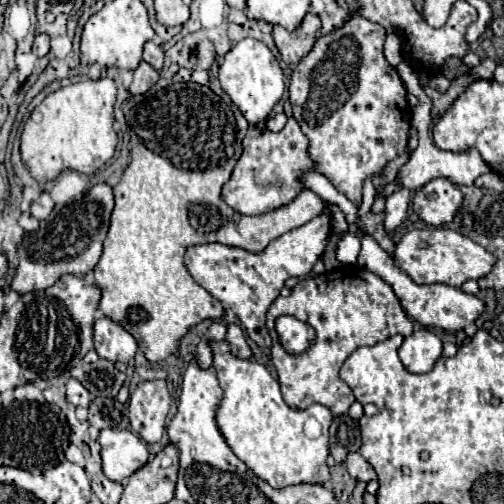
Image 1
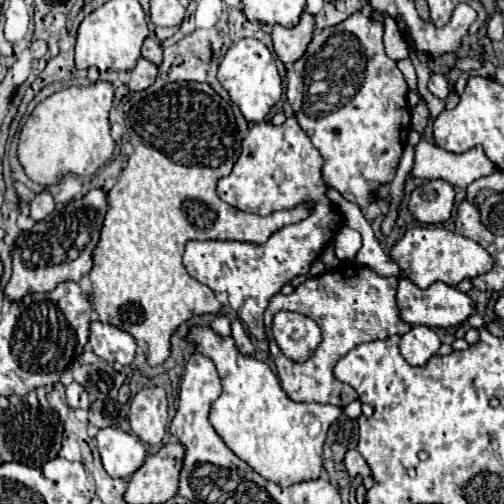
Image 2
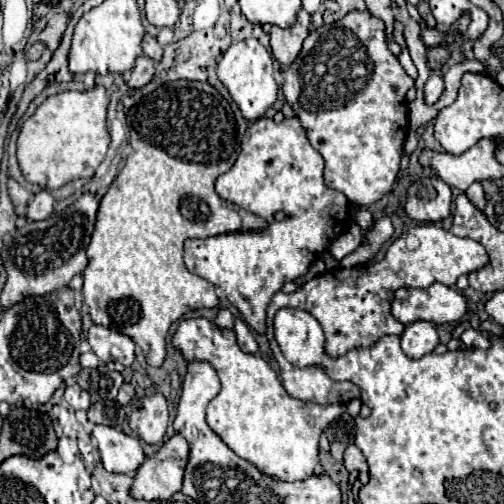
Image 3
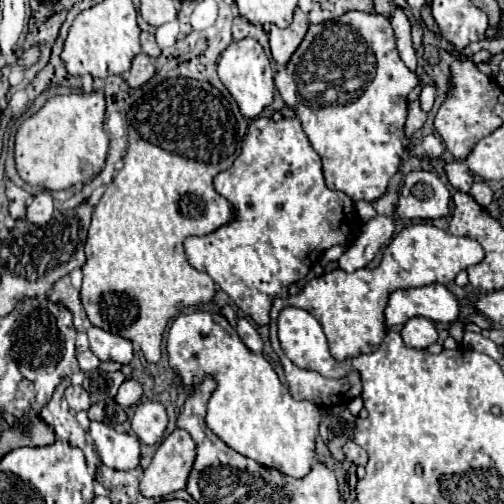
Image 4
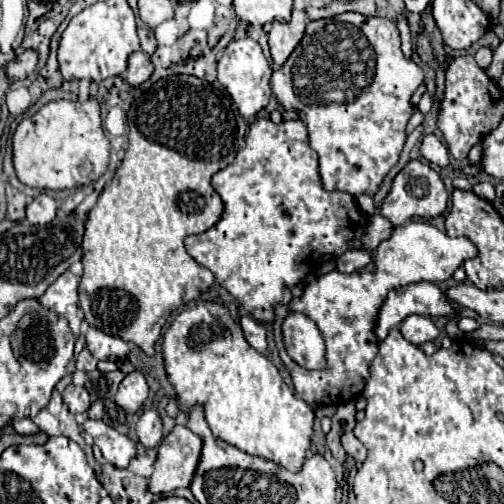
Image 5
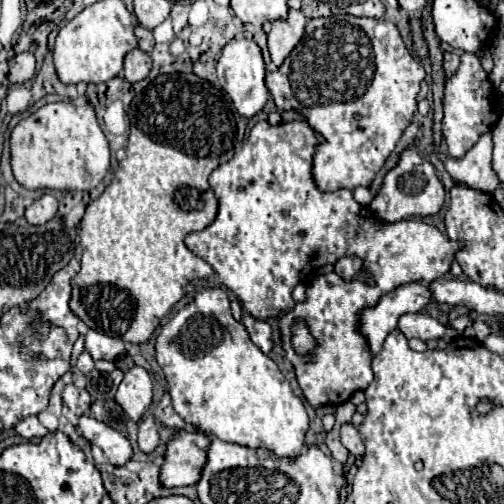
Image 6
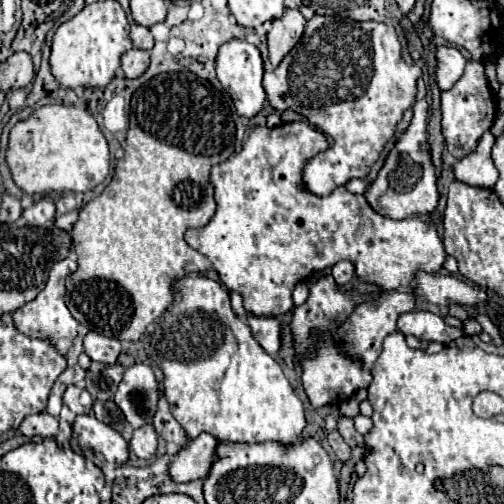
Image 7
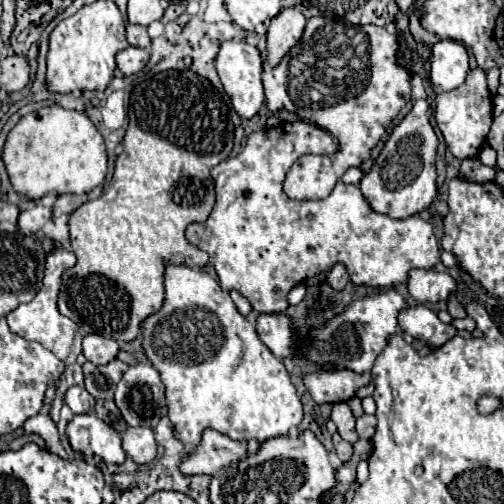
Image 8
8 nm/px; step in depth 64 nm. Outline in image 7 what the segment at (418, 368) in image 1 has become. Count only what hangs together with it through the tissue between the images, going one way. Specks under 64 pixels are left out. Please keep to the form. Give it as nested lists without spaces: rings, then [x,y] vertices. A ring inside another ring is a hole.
[[[412,310],[412,312],[400,314],[398,330],[402,334],[412,334],[418,340],[442,342],[442,344],[448,344],[454,338],[462,336],[460,328],[446,326],[438,314],[432,314],[428,310]]]

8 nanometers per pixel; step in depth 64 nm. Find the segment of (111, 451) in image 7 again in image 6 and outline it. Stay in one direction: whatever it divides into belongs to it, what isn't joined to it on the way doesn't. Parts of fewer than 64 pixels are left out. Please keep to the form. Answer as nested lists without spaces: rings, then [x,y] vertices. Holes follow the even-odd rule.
[[[80,416],[78,418],[78,430],[80,434],[90,440],[94,446],[102,448],[110,464],[124,466],[132,458],[132,446],[128,438],[114,428],[108,428],[104,422],[98,422],[92,416]]]

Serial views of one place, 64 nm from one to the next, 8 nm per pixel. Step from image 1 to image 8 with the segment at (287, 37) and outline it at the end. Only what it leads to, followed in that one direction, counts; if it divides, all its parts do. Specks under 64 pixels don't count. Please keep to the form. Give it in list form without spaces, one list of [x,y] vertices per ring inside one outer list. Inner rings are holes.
[[[284,8],[278,16],[274,16],[270,20],[270,28],[268,28],[268,64],[276,66],[284,54],[288,52],[288,48],[292,48],[306,26],[306,18],[298,8]]]

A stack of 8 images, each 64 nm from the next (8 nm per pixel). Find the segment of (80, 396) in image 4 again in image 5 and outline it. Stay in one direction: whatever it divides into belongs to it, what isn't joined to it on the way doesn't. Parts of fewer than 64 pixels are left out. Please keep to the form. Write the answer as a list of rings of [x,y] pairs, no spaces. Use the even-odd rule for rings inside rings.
[[[66,386],[66,390],[62,392],[62,400],[68,406],[68,410],[72,414],[78,412],[88,412],[90,408],[90,394],[86,392],[86,388],[76,388],[76,386]]]

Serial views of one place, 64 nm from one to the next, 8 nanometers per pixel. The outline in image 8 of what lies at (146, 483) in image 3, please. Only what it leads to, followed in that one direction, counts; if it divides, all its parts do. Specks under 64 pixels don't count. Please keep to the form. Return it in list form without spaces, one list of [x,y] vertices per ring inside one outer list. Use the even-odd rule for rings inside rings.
[[[206,430],[194,454],[186,456],[180,464],[184,474],[220,474],[226,466],[238,462],[248,452],[248,442],[232,440],[216,430]]]

